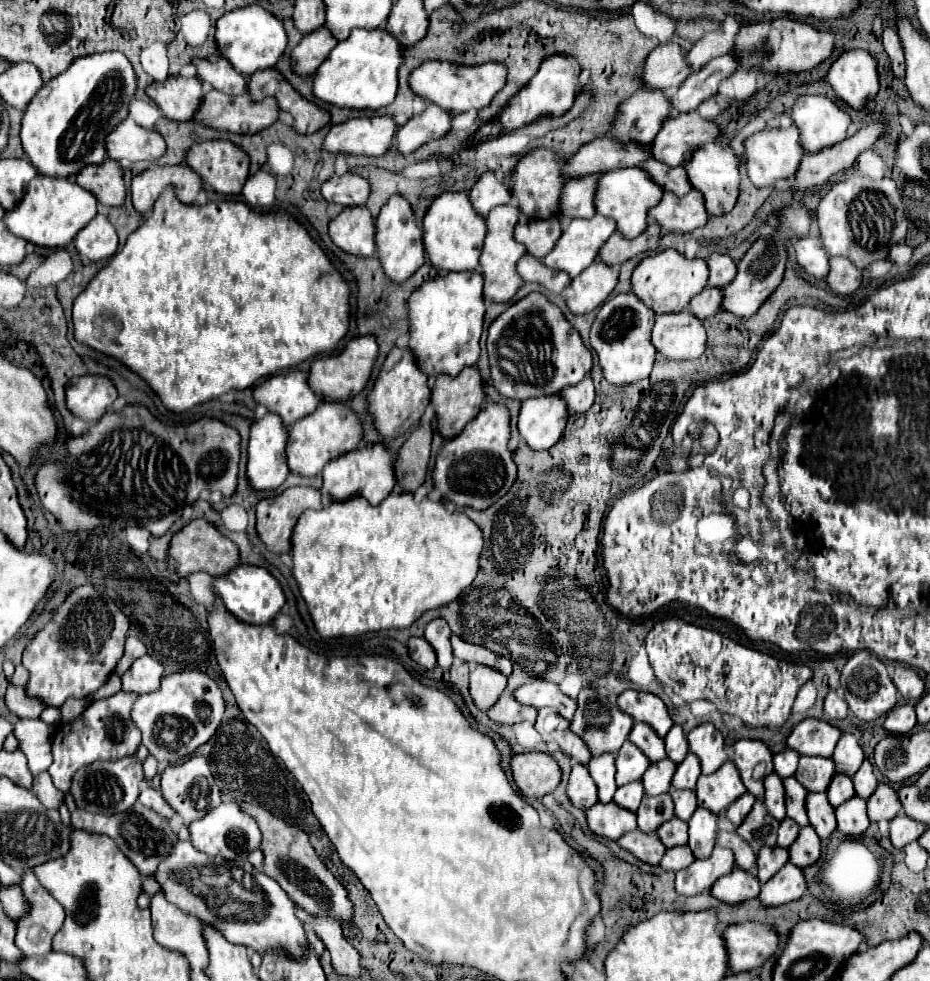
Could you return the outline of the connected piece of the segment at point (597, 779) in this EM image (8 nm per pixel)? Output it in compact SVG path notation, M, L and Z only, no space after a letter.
M604 753L600 757L592 757L592 761L588 763L588 771L590 771L590 777L594 779L594 783L598 787L598 801L600 803L612 801L612 795L616 791L614 757L608 753Z

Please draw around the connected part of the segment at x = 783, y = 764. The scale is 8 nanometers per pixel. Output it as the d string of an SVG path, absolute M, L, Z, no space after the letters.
M788 749L780 751L780 753L774 755L774 759L772 759L772 763L774 763L774 773L776 773L778 777L782 777L782 779L794 775L798 759L800 759L800 757L796 755L796 751L788 751Z

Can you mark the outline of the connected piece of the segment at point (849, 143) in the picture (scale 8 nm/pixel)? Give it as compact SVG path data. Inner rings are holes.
M876 121L854 133L850 139L844 139L824 151L806 155L800 161L800 167L794 175L794 185L792 189L810 189L816 185L824 185L830 175L836 175L838 171L850 169L856 161L856 157L872 149L876 139L886 131L884 121Z

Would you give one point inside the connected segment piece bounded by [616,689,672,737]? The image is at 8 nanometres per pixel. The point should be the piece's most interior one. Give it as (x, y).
(644, 707)

